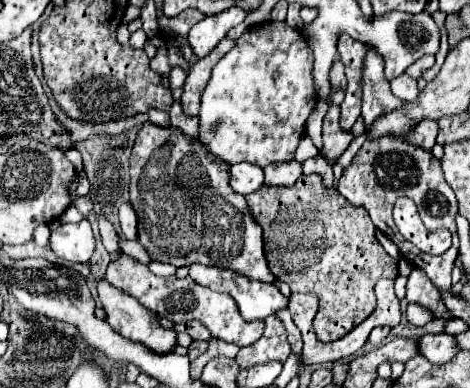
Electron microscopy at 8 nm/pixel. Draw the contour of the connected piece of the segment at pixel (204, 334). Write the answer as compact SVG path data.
M187 321L187 323L179 323L179 325L175 325L175 331L177 333L181 333L181 331L185 331L185 333L189 333L191 335L191 339L195 339L195 341L209 341L211 339L211 333L209 333L209 329L205 327L205 325L201 325L199 321Z

